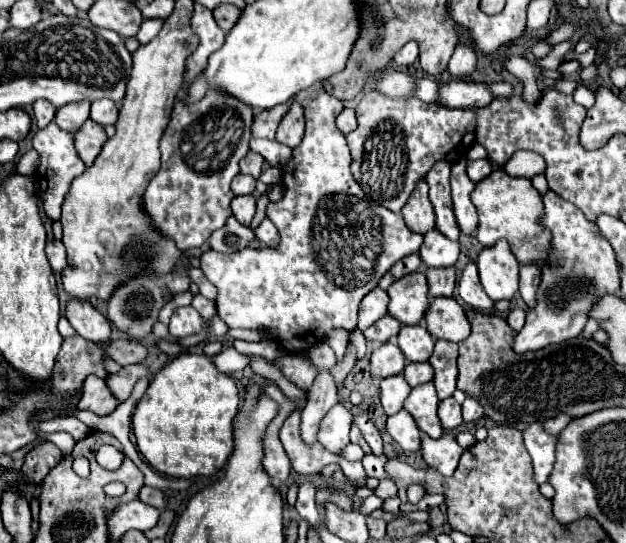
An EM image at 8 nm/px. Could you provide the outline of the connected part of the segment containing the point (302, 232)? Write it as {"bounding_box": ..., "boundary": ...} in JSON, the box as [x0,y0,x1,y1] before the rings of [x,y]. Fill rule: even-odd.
{"bounding_box":[200,95,424,353],"boundary":[[[318,95],[314,101],[310,101],[306,105],[306,135],[302,139],[302,143],[292,151],[292,159],[282,167],[282,185],[284,185],[284,197],[276,203],[270,203],[268,205],[268,211],[266,215],[270,217],[270,221],[280,229],[280,245],[276,249],[272,247],[262,247],[261,249],[252,249],[246,247],[238,253],[220,253],[220,251],[206,251],[202,257],[200,257],[200,269],[204,271],[206,279],[218,289],[218,297],[216,297],[216,309],[218,309],[218,315],[230,325],[230,327],[240,327],[240,329],[254,329],[254,331],[266,331],[270,333],[286,351],[292,351],[292,353],[306,353],[314,343],[322,341],[324,335],[332,329],[346,329],[346,331],[354,331],[356,329],[356,323],[358,323],[358,305],[362,301],[364,295],[368,295],[374,287],[378,287],[378,281],[382,279],[382,275],[400,259],[404,259],[406,255],[412,255],[412,253],[418,253],[420,251],[420,245],[424,241],[424,237],[420,233],[414,233],[406,227],[404,219],[388,209],[384,209],[382,205],[374,203],[374,201],[366,201],[362,199],[362,189],[354,183],[354,179],[350,177],[350,163],[352,163],[352,157],[350,157],[350,151],[348,151],[348,145],[346,145],[346,139],[344,135],[338,131],[334,119],[336,115],[344,109],[342,101],[332,97],[332,95]]]}

